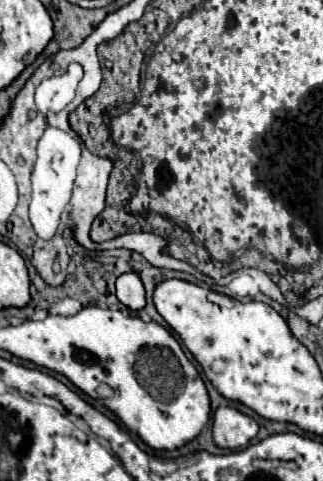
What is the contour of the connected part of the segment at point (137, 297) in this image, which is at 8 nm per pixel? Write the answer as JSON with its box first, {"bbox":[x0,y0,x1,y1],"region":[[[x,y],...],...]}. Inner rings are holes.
{"bbox":[116,273,146,311],"region":[[[124,273],[124,275],[118,277],[116,295],[118,295],[120,303],[124,303],[126,307],[130,307],[134,311],[138,311],[146,305],[144,285],[142,285],[142,281],[136,273]]]}

